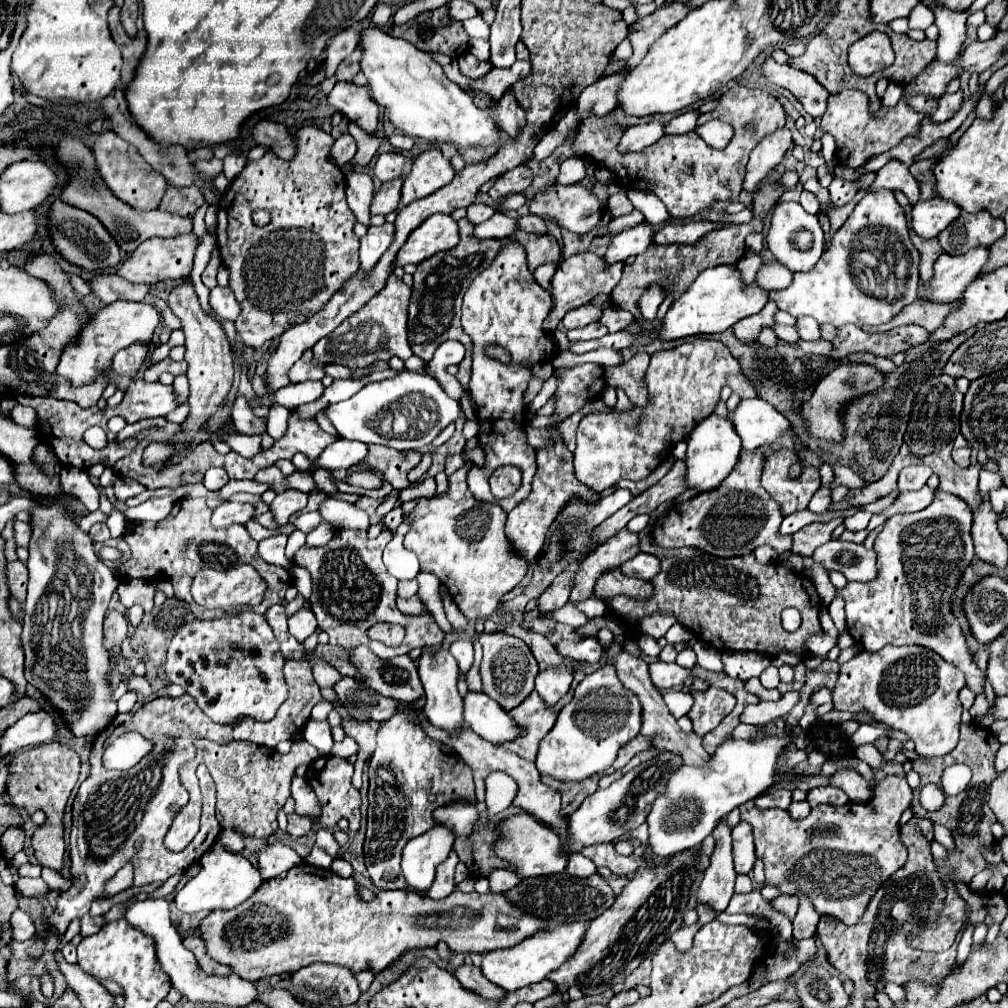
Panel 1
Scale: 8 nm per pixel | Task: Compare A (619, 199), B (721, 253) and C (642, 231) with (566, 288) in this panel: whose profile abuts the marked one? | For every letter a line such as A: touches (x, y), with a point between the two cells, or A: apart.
A: apart
B: touches (619, 280)
C: touches (611, 262)

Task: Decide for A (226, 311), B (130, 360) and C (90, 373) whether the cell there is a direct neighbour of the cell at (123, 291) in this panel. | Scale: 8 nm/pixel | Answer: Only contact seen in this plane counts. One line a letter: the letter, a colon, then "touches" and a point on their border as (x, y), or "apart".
A: apart
B: apart
C: touches (126, 300)

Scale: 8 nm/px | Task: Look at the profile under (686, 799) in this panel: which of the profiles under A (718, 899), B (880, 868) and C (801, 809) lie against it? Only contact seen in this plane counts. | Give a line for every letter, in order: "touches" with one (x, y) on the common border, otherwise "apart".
A: touches (716, 824)
B: touches (745, 803)
C: apart

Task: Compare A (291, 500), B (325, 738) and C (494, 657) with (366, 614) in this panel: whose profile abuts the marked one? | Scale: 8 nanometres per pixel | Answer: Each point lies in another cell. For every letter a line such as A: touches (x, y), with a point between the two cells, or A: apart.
A: apart
B: apart
C: apart

